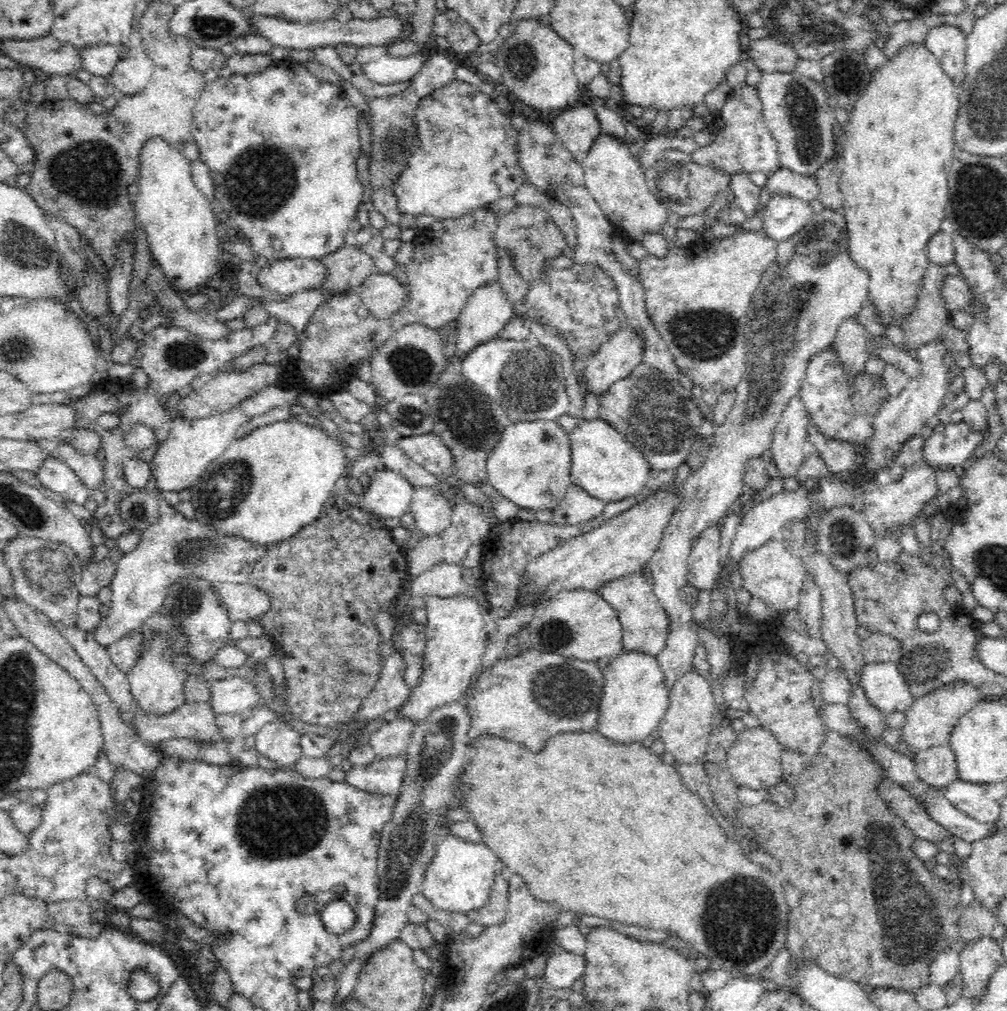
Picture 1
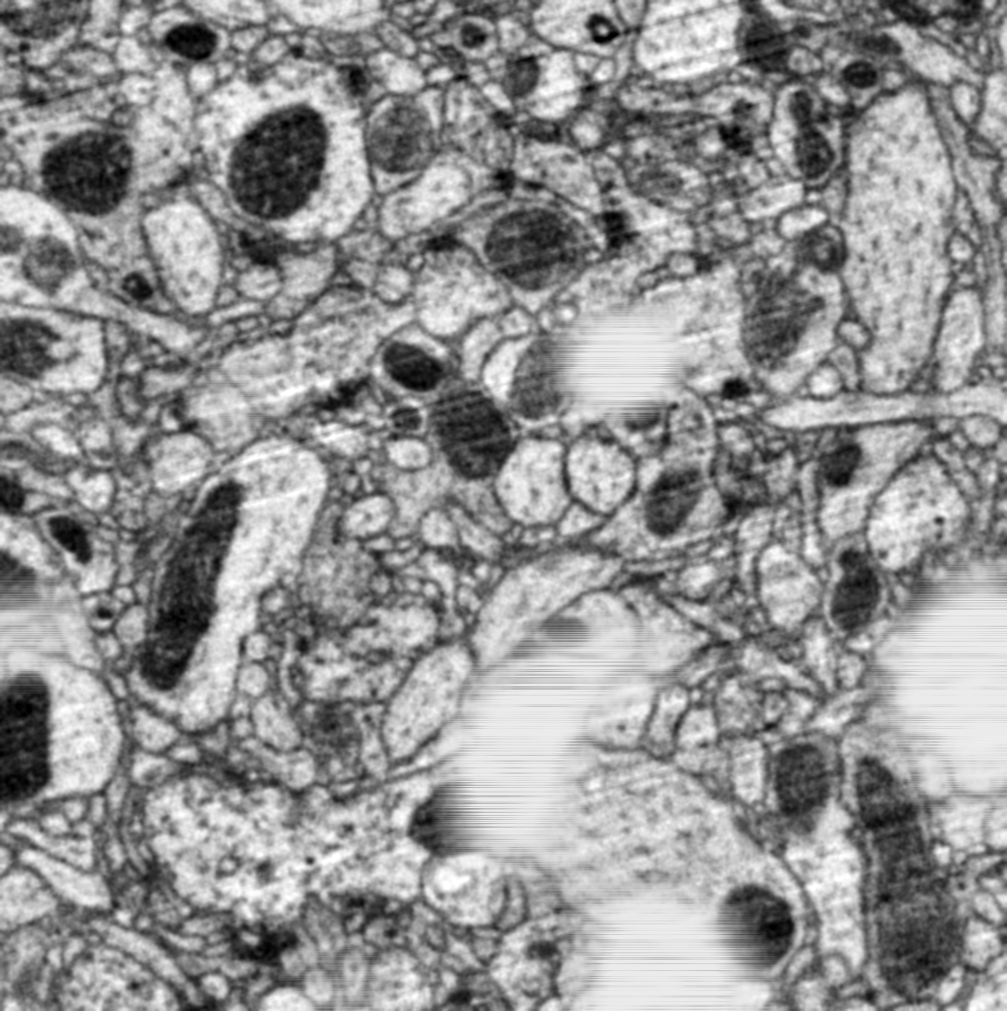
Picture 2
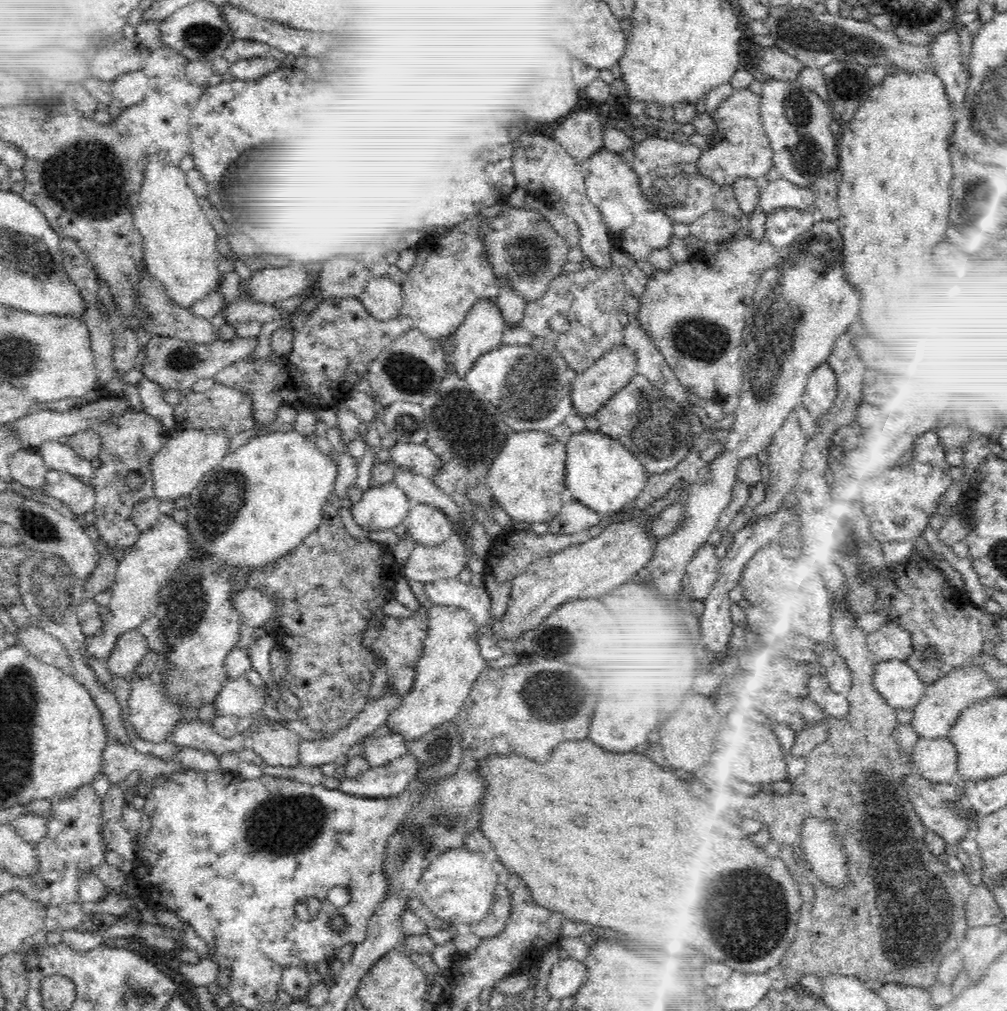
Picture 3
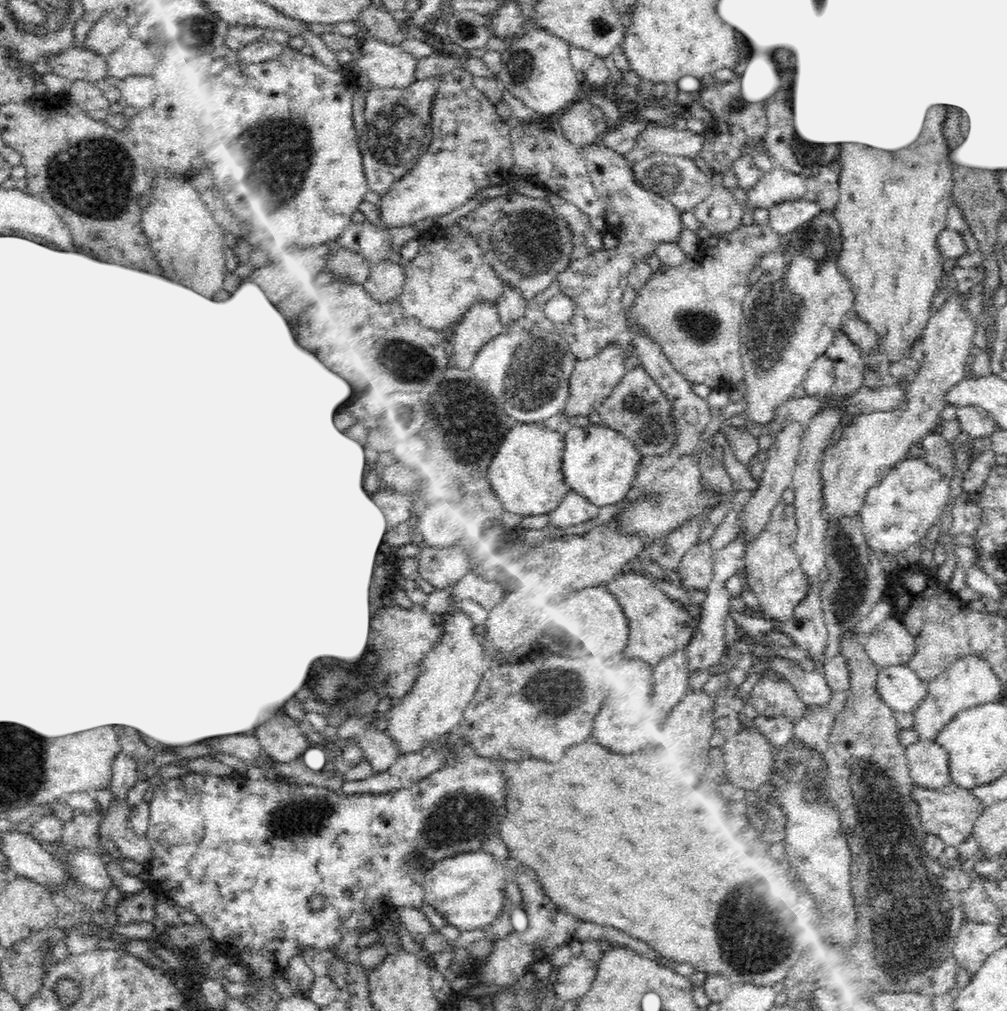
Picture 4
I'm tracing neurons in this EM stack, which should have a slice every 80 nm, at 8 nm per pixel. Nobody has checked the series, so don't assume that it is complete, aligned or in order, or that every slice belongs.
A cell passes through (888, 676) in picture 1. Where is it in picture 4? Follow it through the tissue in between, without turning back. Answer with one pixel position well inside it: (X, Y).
(905, 691)

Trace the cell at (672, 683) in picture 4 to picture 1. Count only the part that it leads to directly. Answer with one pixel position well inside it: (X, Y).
(802, 301)

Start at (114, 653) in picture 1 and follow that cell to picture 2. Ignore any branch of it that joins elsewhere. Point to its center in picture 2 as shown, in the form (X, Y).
(131, 628)

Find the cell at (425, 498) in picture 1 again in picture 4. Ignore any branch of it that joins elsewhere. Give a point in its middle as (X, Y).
(441, 530)

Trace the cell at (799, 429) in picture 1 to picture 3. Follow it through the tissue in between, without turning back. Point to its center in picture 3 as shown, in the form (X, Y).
(786, 453)

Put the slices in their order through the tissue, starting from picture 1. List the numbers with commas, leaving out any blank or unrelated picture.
1, 3, 4, 2

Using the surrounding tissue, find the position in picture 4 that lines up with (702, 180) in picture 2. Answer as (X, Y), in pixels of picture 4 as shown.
(698, 175)

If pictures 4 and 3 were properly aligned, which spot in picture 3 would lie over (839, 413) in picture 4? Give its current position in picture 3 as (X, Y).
(841, 425)

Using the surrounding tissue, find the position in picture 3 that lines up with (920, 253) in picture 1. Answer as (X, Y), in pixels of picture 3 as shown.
(918, 260)

